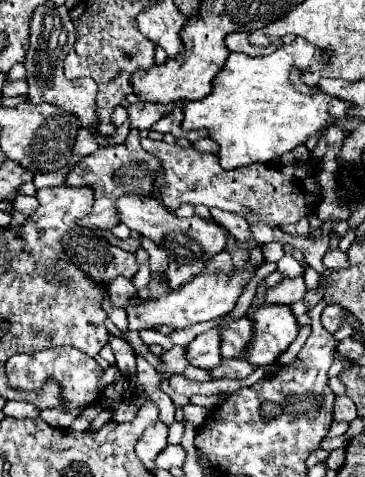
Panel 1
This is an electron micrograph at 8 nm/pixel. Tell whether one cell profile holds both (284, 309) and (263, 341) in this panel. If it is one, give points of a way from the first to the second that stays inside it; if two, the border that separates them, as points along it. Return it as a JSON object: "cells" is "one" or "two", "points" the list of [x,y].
{"cells":"one","points":[[262,323]]}

